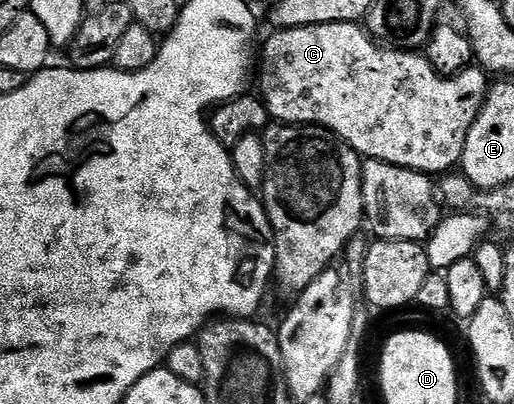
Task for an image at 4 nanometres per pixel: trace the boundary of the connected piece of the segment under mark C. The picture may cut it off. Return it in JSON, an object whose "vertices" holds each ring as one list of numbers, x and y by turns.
{"vertices":[[349,21,280,29,271,34,266,46,260,49,260,96,275,122,318,125,351,145,363,159,399,165,417,173,446,175,461,162,468,131,486,102,488,77,481,68,463,69,455,77,441,77,429,67,418,69,417,52,383,45,361,24]]}

